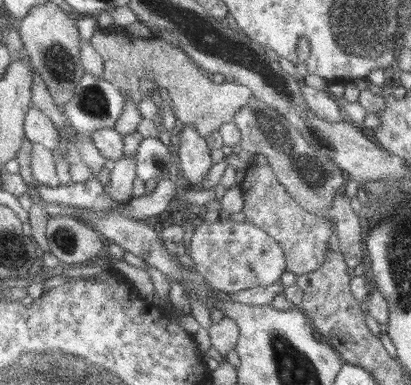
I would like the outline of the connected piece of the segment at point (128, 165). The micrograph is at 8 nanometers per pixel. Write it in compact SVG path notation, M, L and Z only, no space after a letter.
M135 155L119 159L110 173L110 185L105 187L105 192L114 203L121 205L127 203L133 192L133 183L137 178Z

